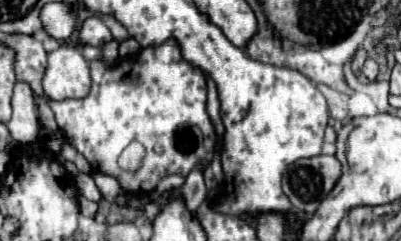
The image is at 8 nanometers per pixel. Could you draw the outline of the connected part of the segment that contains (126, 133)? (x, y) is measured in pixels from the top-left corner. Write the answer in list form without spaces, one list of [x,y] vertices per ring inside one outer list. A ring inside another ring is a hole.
[[[174,43],[142,49],[138,57],[122,59],[110,69],[96,59],[90,61],[90,69],[92,91],[88,97],[50,101],[50,107],[64,139],[86,157],[94,171],[122,179],[122,185],[132,195],[144,195],[166,175],[186,177],[202,155],[206,155],[206,165],[210,163],[216,133],[206,111],[206,79],[200,69],[182,59]],[[136,137],[141,137],[146,147],[144,164],[136,171],[124,171],[116,159],[122,147],[128,147]]]

